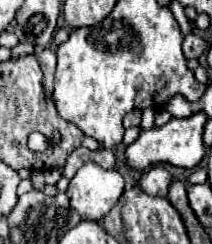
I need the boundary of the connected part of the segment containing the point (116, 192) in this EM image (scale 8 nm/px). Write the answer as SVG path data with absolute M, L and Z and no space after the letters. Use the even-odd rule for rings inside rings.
M87 162L69 182L71 206L87 220L101 220L119 202L123 194L123 176L117 170L103 170Z

